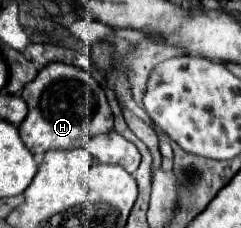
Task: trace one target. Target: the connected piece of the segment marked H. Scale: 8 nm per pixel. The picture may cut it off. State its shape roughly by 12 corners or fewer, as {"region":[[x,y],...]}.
{"region":[[46,64],[20,96],[32,154],[80,148],[112,130],[102,86]]}

